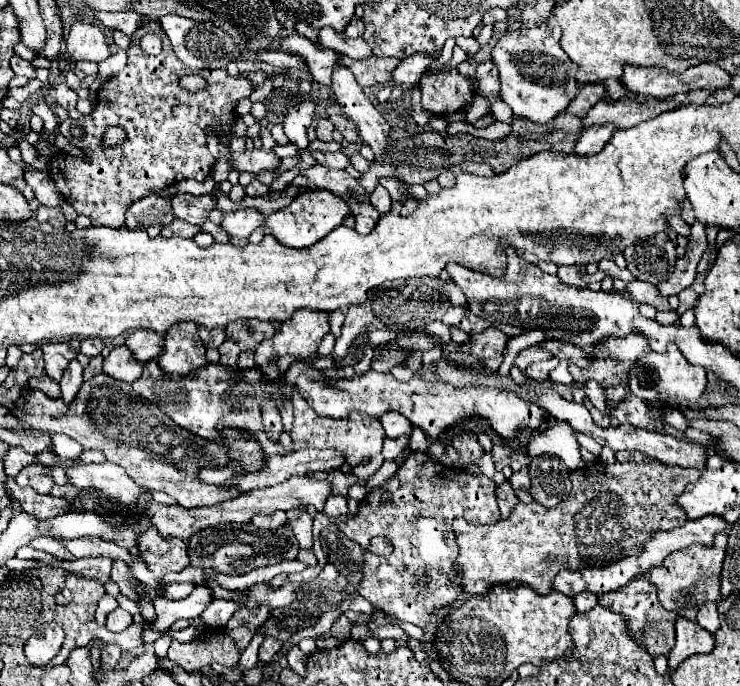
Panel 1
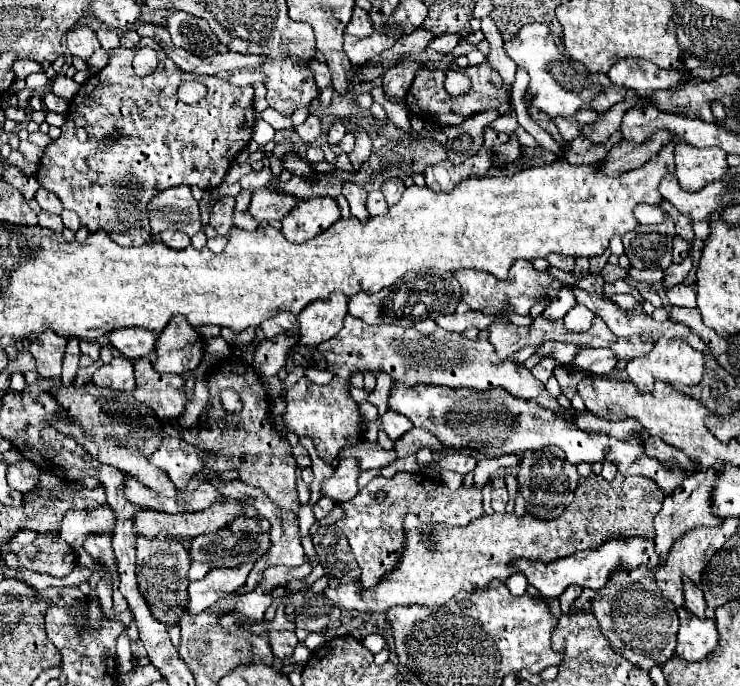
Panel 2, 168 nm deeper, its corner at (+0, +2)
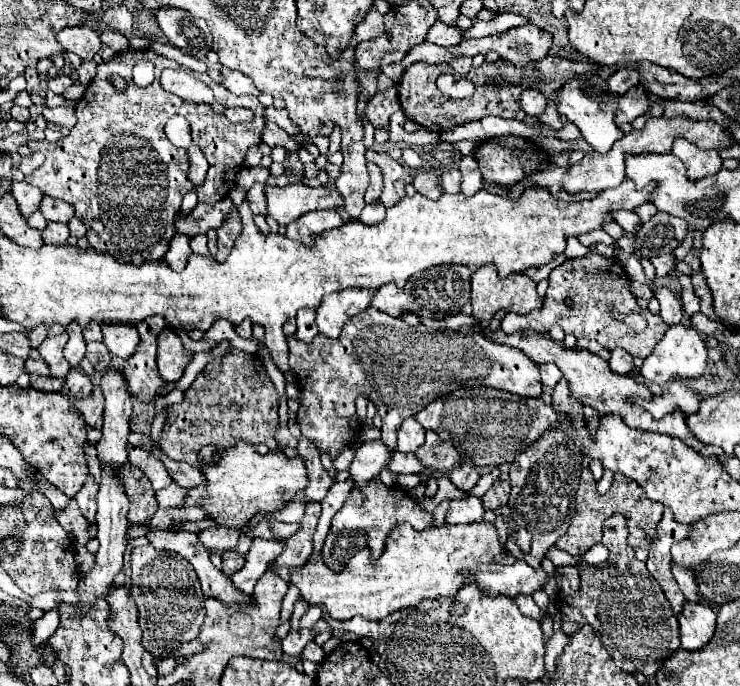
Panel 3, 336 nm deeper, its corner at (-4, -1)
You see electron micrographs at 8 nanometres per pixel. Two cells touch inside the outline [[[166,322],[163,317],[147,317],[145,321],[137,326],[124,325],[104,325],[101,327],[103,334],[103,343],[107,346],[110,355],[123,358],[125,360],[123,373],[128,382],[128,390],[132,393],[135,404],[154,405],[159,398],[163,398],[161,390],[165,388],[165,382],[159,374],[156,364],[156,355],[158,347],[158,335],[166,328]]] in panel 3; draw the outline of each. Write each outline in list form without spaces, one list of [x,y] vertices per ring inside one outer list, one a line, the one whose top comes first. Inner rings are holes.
[[[147,317],[137,324],[141,337],[137,353],[125,360],[123,373],[128,382],[128,390],[132,393],[135,404],[154,405],[159,398],[163,398],[161,390],[165,382],[159,374],[156,364],[158,335],[166,328],[163,317]]]
[[[104,325],[101,327],[103,343],[107,346],[110,355],[127,360],[137,353],[141,342],[140,334],[135,326]]]

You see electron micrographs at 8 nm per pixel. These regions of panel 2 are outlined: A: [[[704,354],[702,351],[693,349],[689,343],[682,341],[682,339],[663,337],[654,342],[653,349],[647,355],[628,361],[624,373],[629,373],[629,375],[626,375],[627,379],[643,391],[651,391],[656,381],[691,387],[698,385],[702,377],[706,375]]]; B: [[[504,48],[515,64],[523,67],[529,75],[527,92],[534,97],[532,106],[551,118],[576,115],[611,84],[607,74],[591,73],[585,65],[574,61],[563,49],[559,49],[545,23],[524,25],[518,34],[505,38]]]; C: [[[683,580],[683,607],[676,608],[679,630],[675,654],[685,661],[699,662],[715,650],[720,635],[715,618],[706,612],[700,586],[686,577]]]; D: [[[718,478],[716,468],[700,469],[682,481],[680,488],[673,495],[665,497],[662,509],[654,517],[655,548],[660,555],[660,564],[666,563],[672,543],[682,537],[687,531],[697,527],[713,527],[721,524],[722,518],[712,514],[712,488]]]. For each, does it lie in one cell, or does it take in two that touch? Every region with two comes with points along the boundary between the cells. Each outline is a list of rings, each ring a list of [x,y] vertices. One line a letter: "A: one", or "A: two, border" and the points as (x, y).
A: one
B: one
C: two, border (683, 606), (700, 618), (704, 619), (710, 616)
D: one

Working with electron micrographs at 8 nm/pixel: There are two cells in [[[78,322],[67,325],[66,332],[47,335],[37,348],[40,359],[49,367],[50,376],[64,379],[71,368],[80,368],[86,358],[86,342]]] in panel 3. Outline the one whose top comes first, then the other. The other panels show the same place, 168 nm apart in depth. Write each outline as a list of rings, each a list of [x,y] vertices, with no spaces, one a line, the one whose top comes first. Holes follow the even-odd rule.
[[[71,322],[67,325],[66,334],[68,342],[64,349],[64,358],[71,368],[80,368],[79,364],[86,358],[86,342],[83,339],[82,328],[78,326],[78,322]]]
[[[61,332],[56,336],[47,335],[43,343],[38,346],[38,354],[40,354],[40,359],[46,362],[46,366],[49,367],[50,376],[64,379],[71,369],[71,365],[64,358],[64,349],[67,342],[68,335],[66,332]]]

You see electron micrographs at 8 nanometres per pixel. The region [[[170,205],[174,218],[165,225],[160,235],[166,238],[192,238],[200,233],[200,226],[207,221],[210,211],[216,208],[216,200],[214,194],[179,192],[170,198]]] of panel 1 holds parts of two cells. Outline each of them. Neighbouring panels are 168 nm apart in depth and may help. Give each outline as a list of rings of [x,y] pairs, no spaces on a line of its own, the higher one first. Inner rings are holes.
[[[179,192],[170,198],[170,205],[174,218],[201,226],[207,221],[210,211],[216,208],[216,200],[214,194],[193,195]]]
[[[173,218],[171,223],[165,225],[165,228],[162,229],[160,235],[166,238],[171,237],[181,237],[181,238],[192,238],[200,233],[201,229],[198,225],[190,225],[187,221]]]

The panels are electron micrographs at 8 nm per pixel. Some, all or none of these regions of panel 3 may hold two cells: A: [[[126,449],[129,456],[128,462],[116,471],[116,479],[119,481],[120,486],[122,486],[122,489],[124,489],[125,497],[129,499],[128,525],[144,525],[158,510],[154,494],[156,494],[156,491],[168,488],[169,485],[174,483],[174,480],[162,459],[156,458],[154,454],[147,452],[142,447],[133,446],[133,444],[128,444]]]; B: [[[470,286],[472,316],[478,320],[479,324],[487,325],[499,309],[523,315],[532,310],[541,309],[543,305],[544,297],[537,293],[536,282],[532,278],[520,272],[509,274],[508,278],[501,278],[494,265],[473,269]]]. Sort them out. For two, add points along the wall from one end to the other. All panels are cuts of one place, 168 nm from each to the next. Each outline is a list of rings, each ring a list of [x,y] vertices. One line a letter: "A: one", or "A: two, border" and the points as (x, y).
A: two, border (128, 462), (136, 465), (146, 475), (155, 491)
B: one

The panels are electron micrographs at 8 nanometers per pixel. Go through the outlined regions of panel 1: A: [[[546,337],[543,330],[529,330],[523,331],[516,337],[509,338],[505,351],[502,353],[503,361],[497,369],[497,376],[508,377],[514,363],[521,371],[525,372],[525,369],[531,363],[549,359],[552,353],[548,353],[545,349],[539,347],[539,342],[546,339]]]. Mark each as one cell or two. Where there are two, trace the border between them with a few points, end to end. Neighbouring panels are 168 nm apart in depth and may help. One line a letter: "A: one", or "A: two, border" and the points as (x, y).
A: two, border (538, 344), (532, 344), (523, 348), (514, 357), (514, 362)

